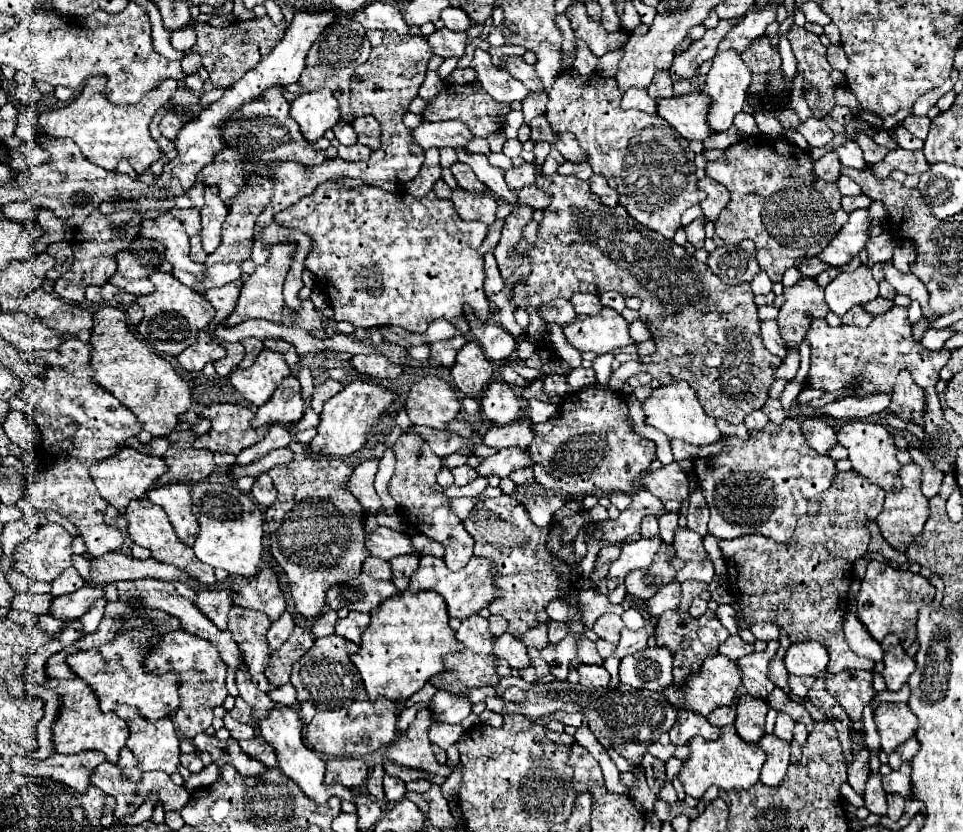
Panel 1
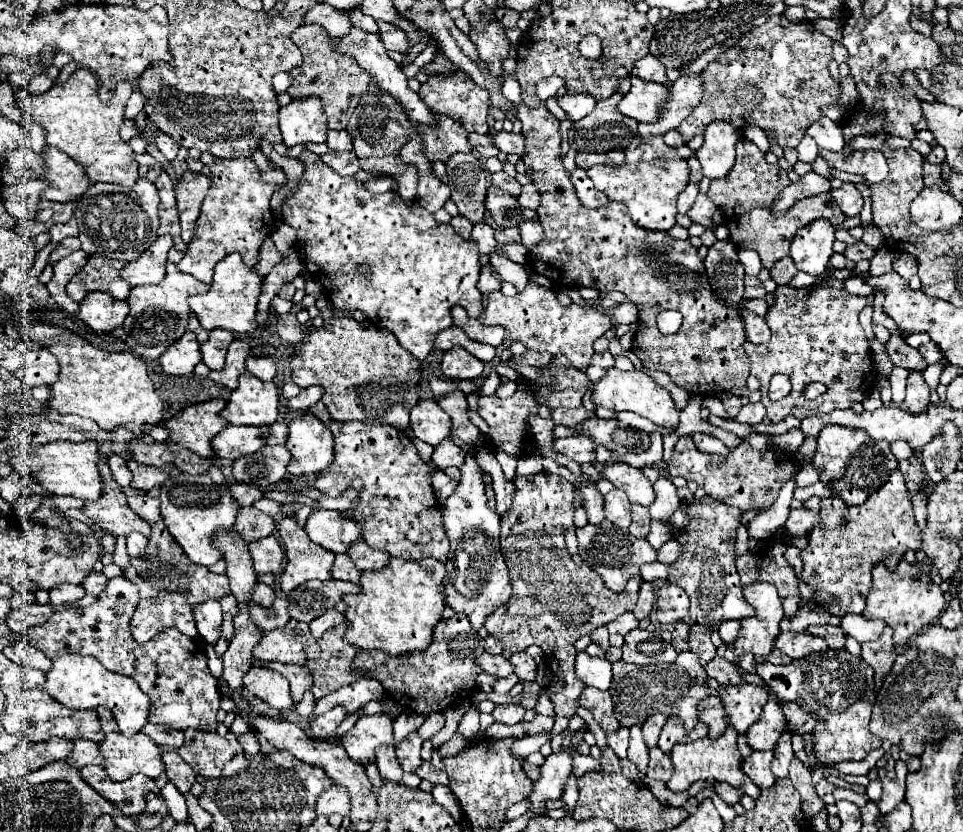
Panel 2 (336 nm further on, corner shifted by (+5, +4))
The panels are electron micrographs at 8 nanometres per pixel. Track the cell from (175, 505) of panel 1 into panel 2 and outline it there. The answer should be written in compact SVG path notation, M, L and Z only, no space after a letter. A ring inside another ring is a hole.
M139 493L139 495L127 497L127 503L153 529L147 553L141 559L131 559L131 565L123 569L123 575L139 587L139 603L131 617L133 639L139 643L145 643L165 627L177 627L183 635L195 639L197 627L195 627L191 607L207 599L221 599L223 595L229 595L231 591L229 591L227 575L215 574L205 566L202 566L202 569L195 569L189 557L185 557L185 551L177 545L177 541L173 541L173 535L169 533L169 529L165 529L165 521L161 521L157 499Z

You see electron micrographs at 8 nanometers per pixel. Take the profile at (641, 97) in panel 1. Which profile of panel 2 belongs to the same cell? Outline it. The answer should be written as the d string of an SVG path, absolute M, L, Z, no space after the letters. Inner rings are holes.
M621 93L597 101L593 113L575 121L569 131L569 143L575 151L603 153L611 149L625 149L637 133L637 121L617 111Z

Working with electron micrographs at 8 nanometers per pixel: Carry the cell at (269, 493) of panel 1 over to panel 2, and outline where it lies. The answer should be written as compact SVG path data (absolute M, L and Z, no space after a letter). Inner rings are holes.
M265 445L253 455L235 459L233 479L239 483L255 483L259 489L265 489L285 477L289 465L287 457L291 457L291 453L285 449L285 445Z

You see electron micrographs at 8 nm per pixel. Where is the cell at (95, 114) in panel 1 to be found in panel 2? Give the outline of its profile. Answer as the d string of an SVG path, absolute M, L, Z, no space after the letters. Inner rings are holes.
M77 69L67 83L53 85L43 95L23 95L21 91L19 105L21 111L27 115L29 121L39 123L47 131L47 145L57 147L59 151L67 153L77 163L87 167L87 175L93 181L103 183L117 183L123 187L133 187L139 179L137 169L139 163L135 161L135 153L119 137L119 129L125 121L125 105L133 93L131 83L119 83L115 95L109 101L99 99L99 81L89 69Z

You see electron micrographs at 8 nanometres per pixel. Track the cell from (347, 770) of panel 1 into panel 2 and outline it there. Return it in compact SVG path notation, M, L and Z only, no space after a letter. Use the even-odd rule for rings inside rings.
M331 785L325 793L319 795L317 799L317 815L349 815L349 791L343 785Z

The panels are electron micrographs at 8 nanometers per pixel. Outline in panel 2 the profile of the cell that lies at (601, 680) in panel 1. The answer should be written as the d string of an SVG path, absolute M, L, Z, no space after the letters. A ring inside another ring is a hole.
M585 651L577 653L577 661L575 661L575 673L577 677L589 685L589 687L597 687L597 689L609 689L609 683L613 679L611 673L611 663L605 657L591 657Z

